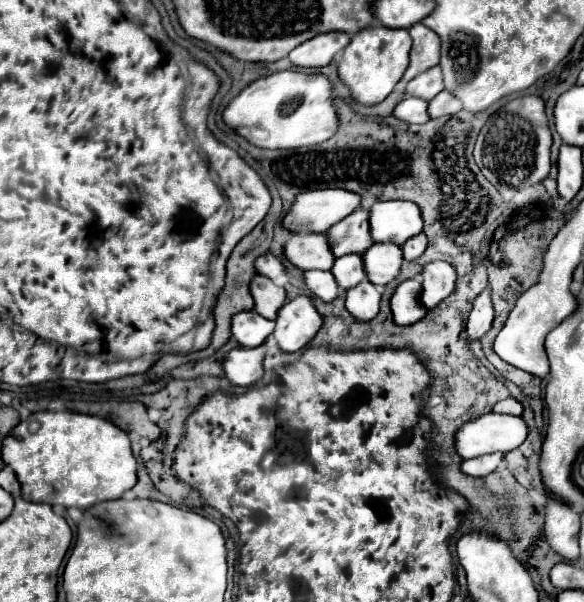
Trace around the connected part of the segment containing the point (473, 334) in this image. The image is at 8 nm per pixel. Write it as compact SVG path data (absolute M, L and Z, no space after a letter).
M485 287L473 301L473 309L467 321L467 337L471 341L481 339L493 327L493 319L495 319L495 309L491 301L491 287Z

